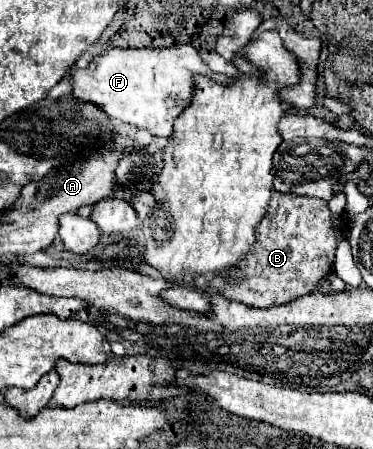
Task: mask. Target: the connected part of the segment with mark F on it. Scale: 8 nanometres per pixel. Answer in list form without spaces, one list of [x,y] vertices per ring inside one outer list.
[[[192,46],[172,48],[112,48],[94,58],[86,68],[74,68],[72,94],[78,100],[98,104],[110,118],[150,130],[152,134],[172,134],[172,124],[180,112],[190,106],[194,96],[194,78],[206,72],[206,64]]]

